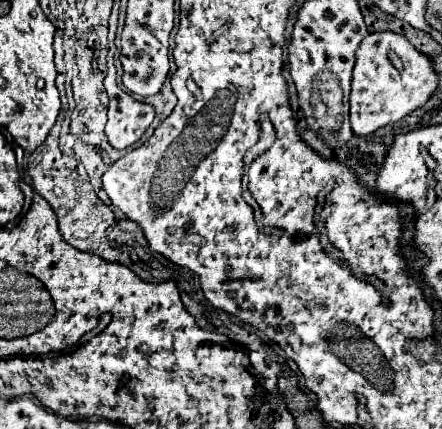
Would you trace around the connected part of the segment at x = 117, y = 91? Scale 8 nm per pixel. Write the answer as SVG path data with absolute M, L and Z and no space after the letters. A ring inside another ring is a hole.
M108 55L108 73L104 79L104 87L112 103L108 105L106 137L114 149L128 149L136 141L140 141L140 137L152 123L154 109L148 103L136 101L118 87L112 55Z

